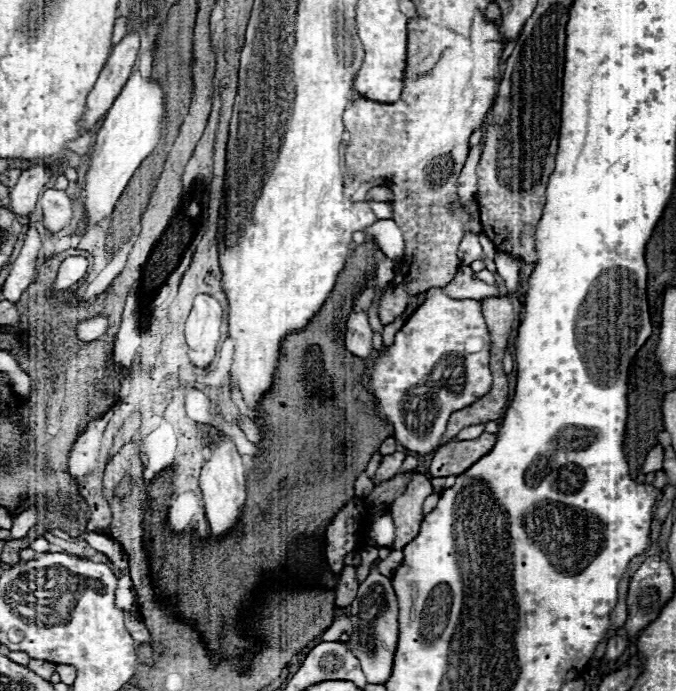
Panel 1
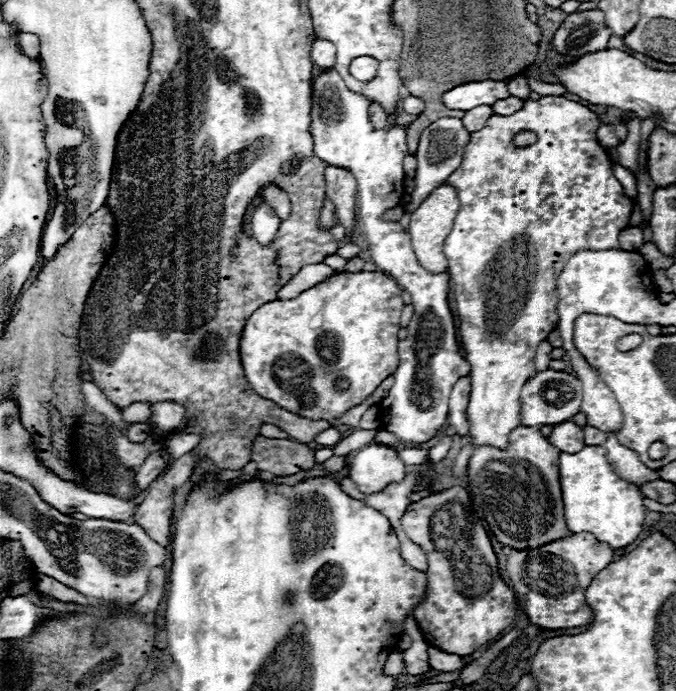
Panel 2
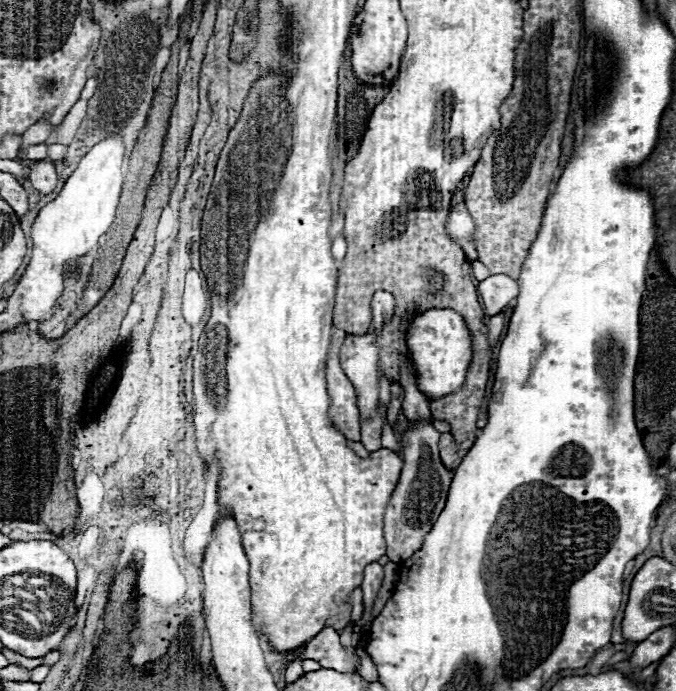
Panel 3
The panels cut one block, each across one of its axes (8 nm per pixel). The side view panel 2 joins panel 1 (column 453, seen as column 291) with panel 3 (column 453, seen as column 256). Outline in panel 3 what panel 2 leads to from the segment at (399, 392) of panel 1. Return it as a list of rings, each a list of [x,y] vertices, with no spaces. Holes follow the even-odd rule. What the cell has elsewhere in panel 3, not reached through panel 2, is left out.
[[[430,308],[416,316],[406,334],[406,344],[414,360],[418,390],[426,398],[442,398],[460,390],[466,382],[466,372],[472,362],[472,338],[464,318],[452,308]]]

